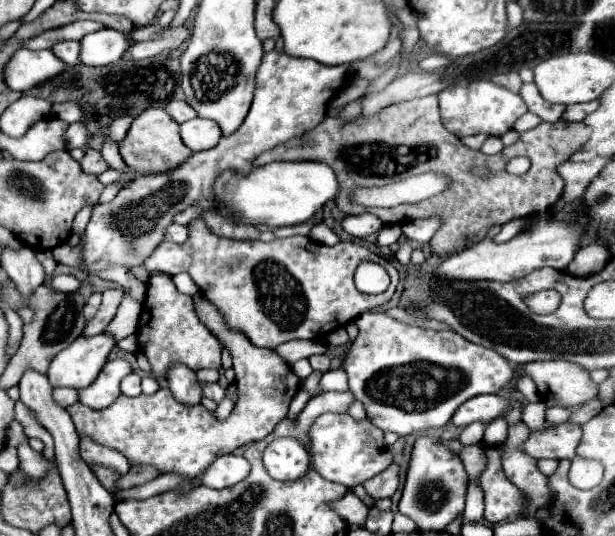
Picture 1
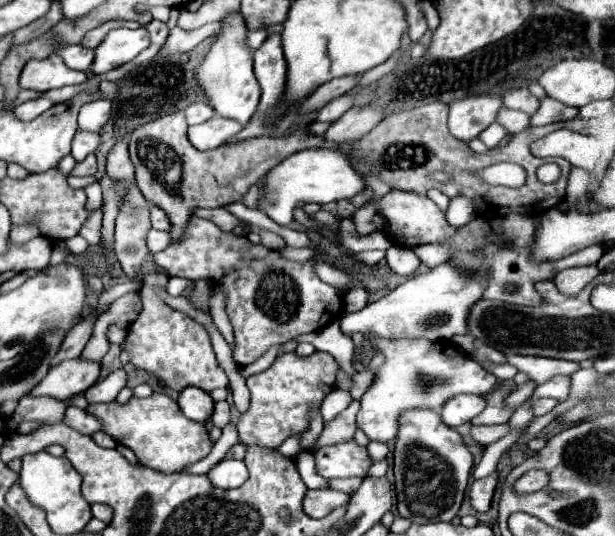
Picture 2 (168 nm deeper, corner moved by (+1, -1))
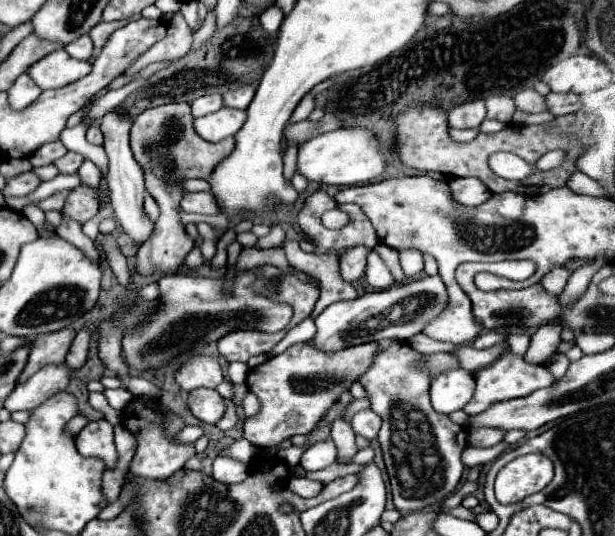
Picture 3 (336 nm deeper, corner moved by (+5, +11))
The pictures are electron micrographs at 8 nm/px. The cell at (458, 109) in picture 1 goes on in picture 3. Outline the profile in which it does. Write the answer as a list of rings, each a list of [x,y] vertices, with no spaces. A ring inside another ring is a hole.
[[[473,100],[451,108],[449,126],[451,128],[479,128],[485,118],[485,100]]]

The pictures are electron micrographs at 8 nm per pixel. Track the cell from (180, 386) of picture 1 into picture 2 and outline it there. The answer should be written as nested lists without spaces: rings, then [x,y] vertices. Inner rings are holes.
[[[193,386],[181,390],[177,402],[179,402],[179,408],[183,410],[183,414],[195,422],[207,422],[215,410],[213,398],[207,392],[203,392],[201,388],[193,388]]]

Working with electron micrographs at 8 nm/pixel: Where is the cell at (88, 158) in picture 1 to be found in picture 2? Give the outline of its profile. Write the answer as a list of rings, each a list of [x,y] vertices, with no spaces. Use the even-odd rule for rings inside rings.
[[[95,154],[87,156],[83,162],[77,162],[77,166],[71,170],[71,176],[93,176],[97,172]]]

